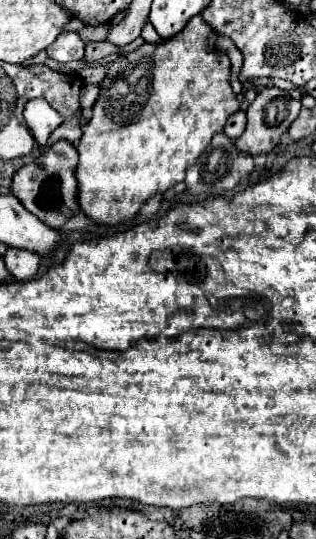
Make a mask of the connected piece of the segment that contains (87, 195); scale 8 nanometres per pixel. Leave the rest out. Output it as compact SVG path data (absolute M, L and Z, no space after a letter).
M201 16L191 18L187 28L191 30L183 30L163 44L143 42L137 50L119 52L119 58L111 60L107 66L107 76L99 84L101 94L93 104L93 118L87 122L77 144L79 164L75 172L79 182L79 206L99 224L117 224L133 218L145 200L181 182L185 170L195 164L213 134L223 130L227 116L239 110L231 88L231 60L209 42L217 38L219 32Z

